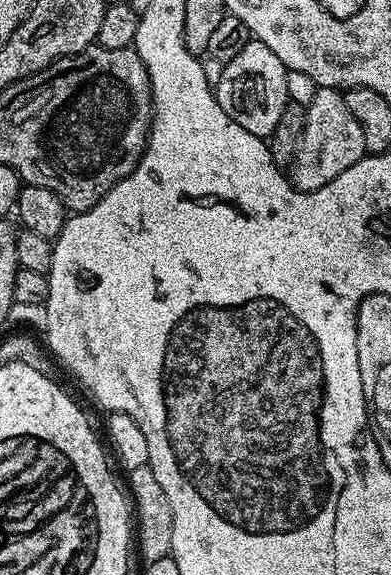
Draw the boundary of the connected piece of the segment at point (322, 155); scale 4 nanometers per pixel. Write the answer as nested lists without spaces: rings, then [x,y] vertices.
[[[318,87],[310,105],[306,106],[304,135],[294,156],[292,172],[289,174],[290,184],[303,193],[312,193],[332,183],[332,179],[336,179],[340,171],[348,171],[352,163],[364,156],[367,156],[364,131],[356,115],[348,111],[345,96],[337,89]]]

